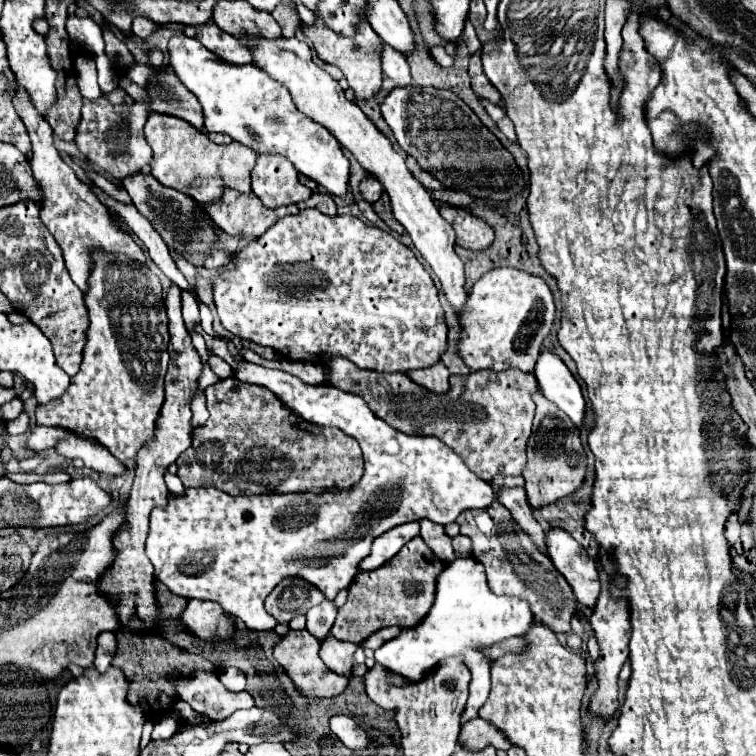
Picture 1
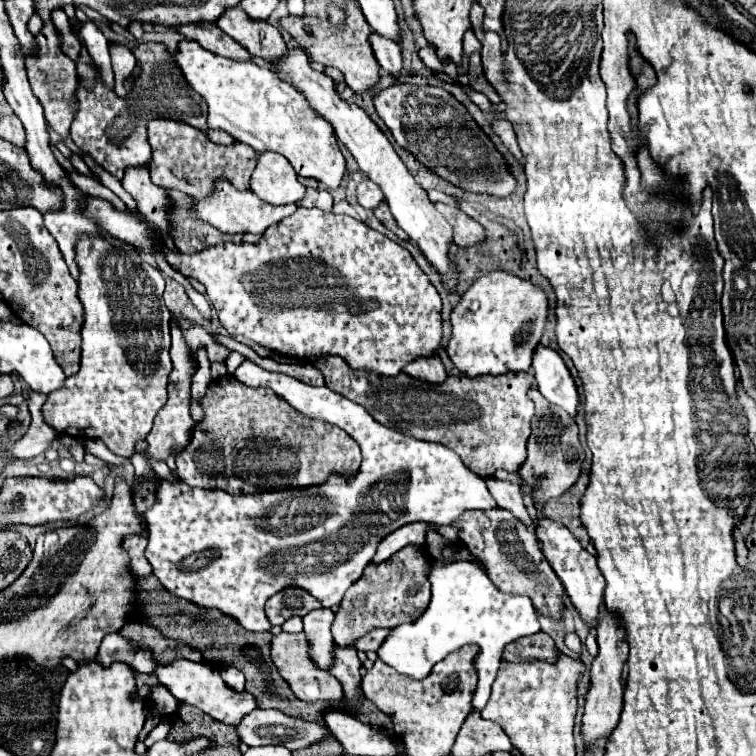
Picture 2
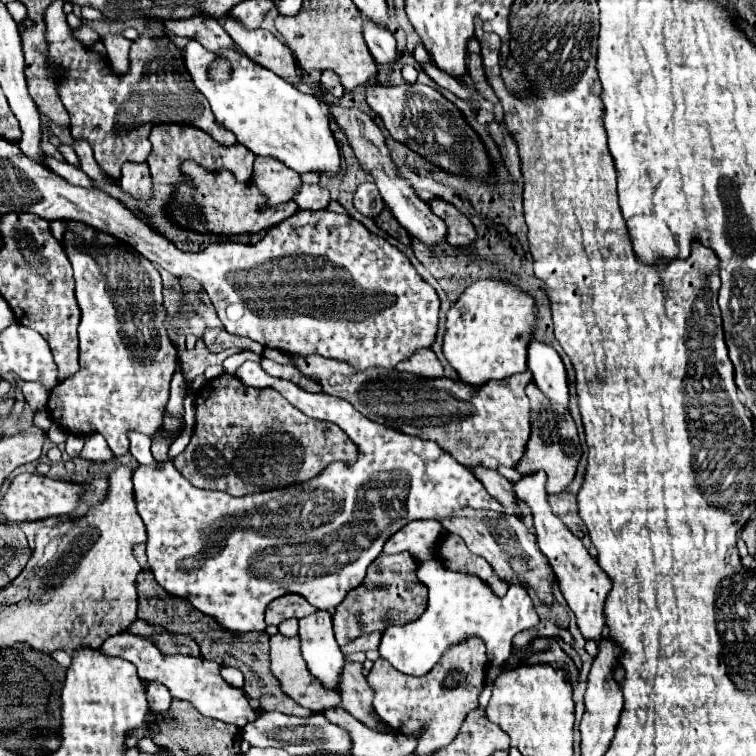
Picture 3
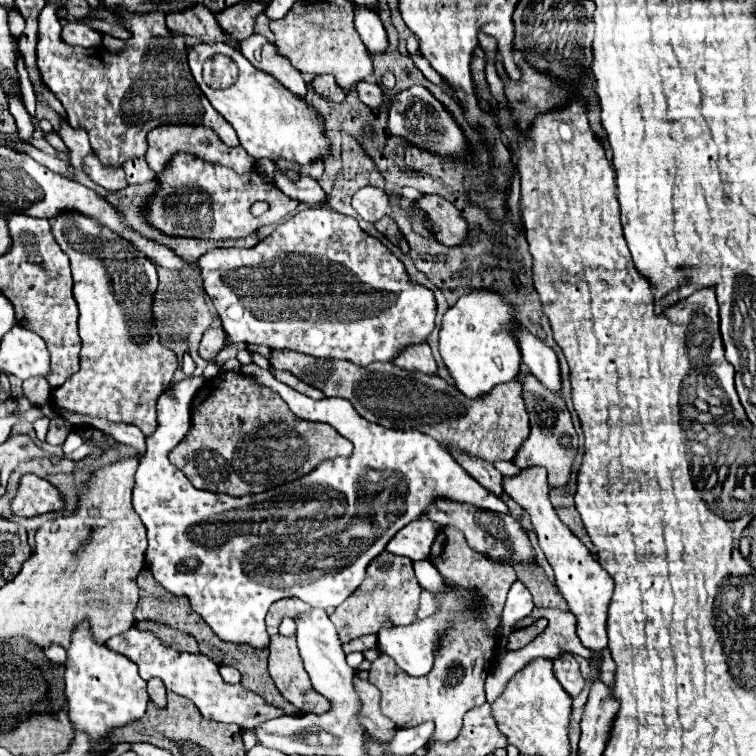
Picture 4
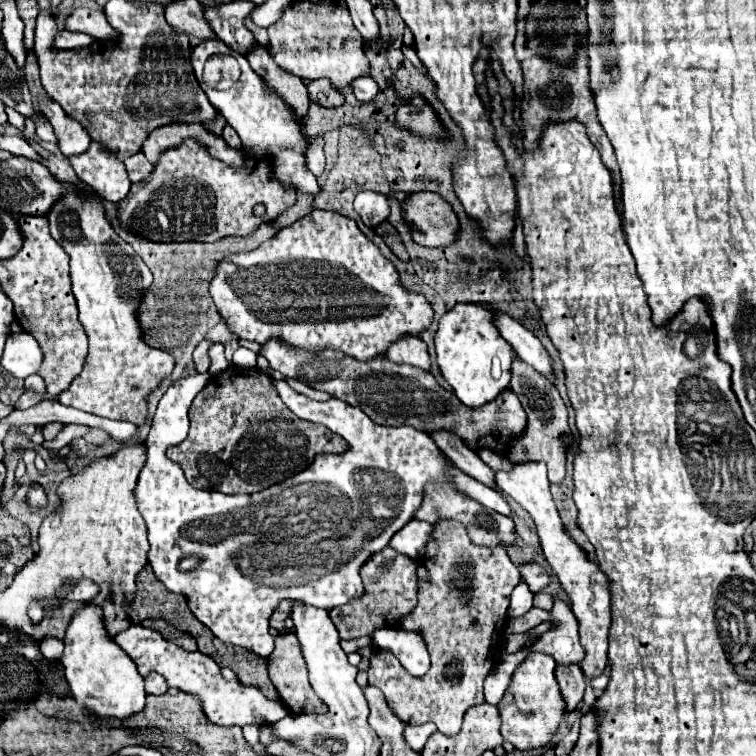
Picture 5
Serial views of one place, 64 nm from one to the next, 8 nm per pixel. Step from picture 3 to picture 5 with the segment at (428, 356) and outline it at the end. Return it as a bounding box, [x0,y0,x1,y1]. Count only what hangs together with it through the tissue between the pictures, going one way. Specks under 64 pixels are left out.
[386,336,430,370]

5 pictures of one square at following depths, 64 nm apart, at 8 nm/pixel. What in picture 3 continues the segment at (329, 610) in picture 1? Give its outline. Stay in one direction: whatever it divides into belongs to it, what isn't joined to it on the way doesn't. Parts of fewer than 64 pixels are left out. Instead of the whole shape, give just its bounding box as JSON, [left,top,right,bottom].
[298,610,344,692]

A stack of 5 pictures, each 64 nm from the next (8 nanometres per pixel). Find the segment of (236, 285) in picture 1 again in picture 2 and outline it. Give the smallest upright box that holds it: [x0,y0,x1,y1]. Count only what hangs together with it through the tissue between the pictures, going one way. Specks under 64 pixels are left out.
[82,194,442,376]

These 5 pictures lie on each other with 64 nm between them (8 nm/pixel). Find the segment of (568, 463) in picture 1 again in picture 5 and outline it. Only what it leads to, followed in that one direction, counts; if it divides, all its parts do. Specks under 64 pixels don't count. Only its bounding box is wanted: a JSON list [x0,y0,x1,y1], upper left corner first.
[508,358,570,482]

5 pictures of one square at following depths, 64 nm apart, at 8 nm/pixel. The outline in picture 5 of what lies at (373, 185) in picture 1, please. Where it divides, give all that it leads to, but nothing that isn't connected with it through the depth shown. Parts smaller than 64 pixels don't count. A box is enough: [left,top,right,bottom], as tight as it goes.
[354,192,390,228]

